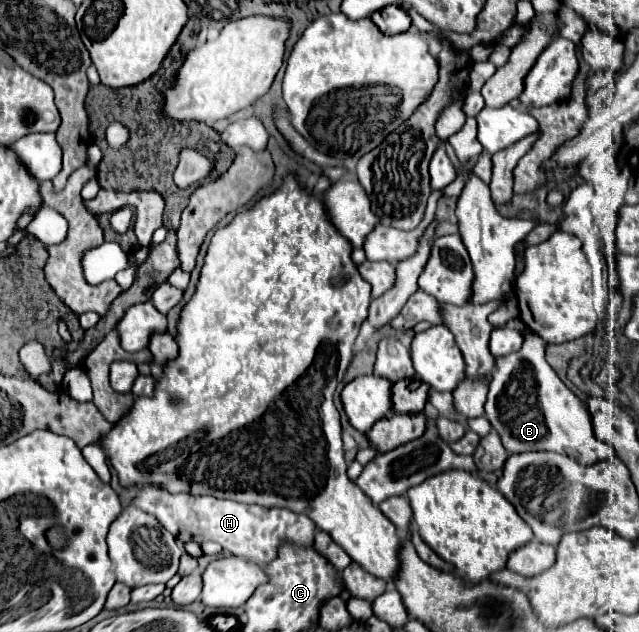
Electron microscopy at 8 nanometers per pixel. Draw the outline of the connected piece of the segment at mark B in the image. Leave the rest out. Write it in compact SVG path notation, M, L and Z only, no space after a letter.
M520 354L498 358L484 410L510 454L556 452L582 466L590 466L615 455L610 444L594 436L584 402L564 386L546 358L524 358Z

